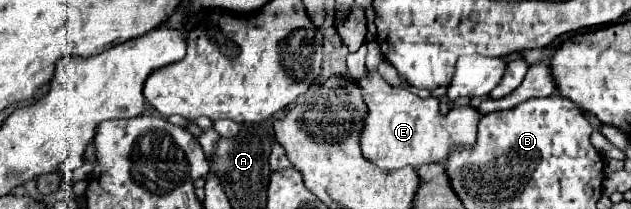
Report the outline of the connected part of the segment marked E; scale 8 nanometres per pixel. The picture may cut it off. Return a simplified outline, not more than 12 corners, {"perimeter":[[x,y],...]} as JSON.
{"perimeter":[[355,80],[367,102],[361,150],[395,170],[473,144],[481,114]]}

